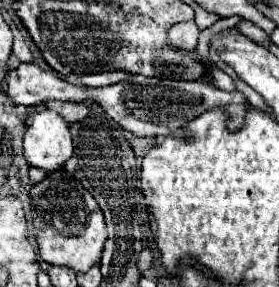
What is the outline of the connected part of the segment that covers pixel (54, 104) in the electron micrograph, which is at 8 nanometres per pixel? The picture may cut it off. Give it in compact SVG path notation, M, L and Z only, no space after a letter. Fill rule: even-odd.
M52 100L48 102L48 106L56 112L60 112L60 116L64 116L64 120L68 124L74 122L82 122L88 116L88 104L86 102L62 102L62 100Z

